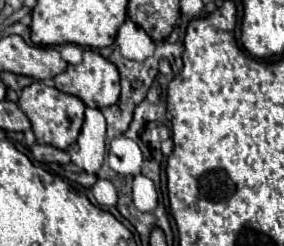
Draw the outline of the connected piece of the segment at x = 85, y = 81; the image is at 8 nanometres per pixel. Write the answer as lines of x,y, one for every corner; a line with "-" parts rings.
85,49
79,65
69,65
65,73
55,77
55,87
61,93
79,97
87,107
105,109
119,99
119,73
111,61

